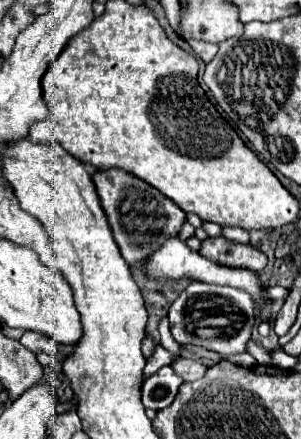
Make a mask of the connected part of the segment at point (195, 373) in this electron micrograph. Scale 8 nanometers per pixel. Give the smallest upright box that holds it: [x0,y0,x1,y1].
[170,358,206,382]

